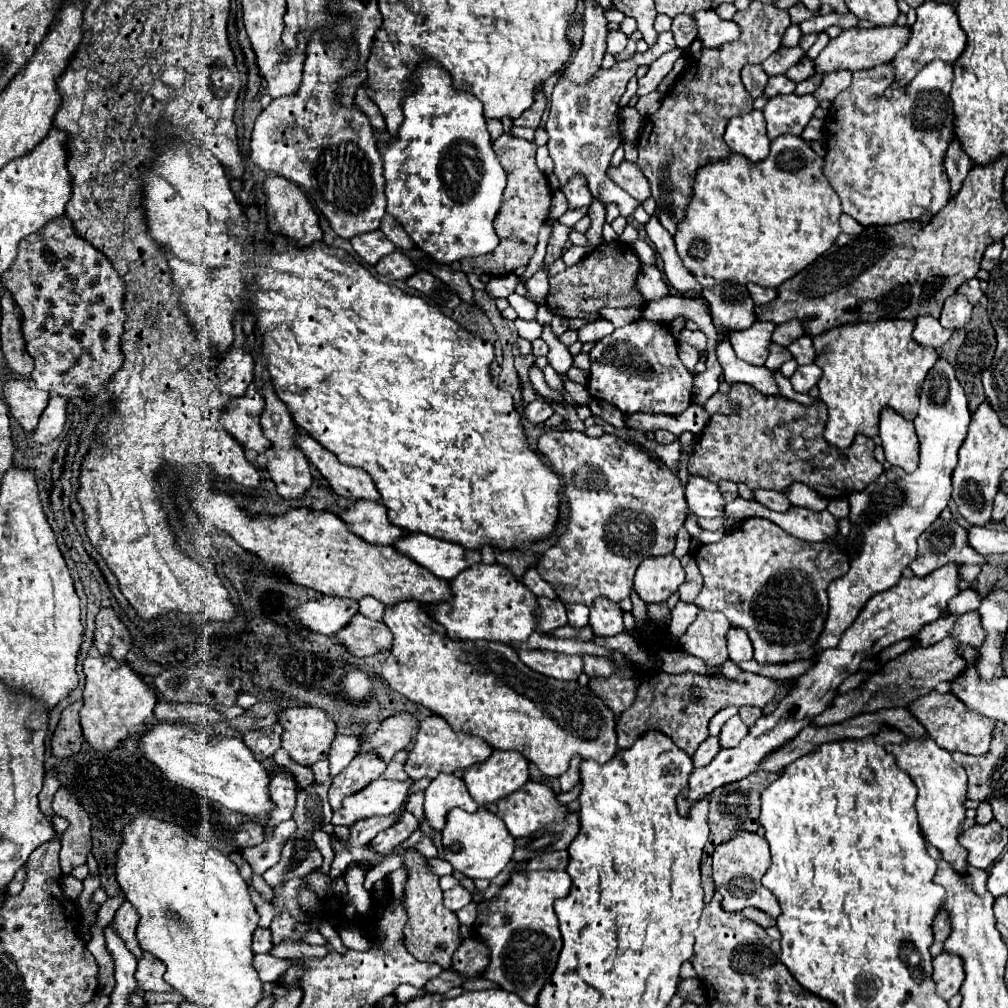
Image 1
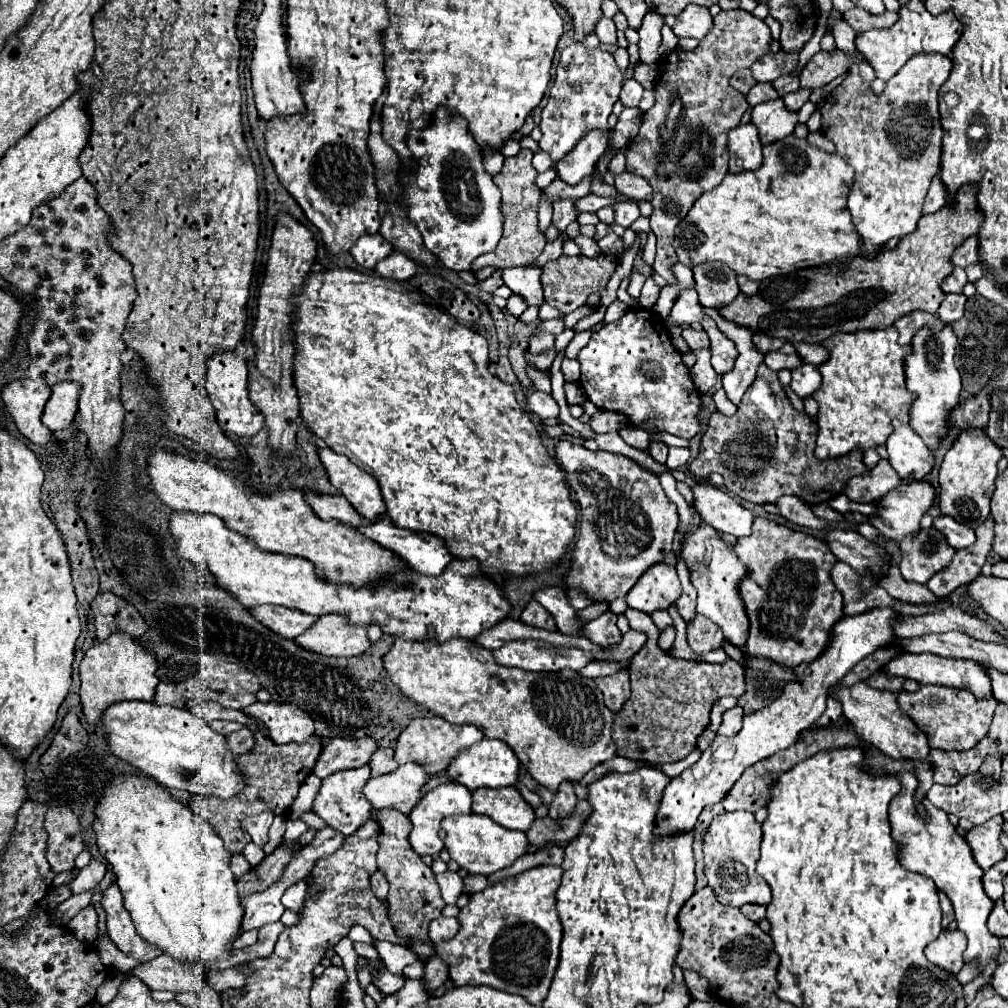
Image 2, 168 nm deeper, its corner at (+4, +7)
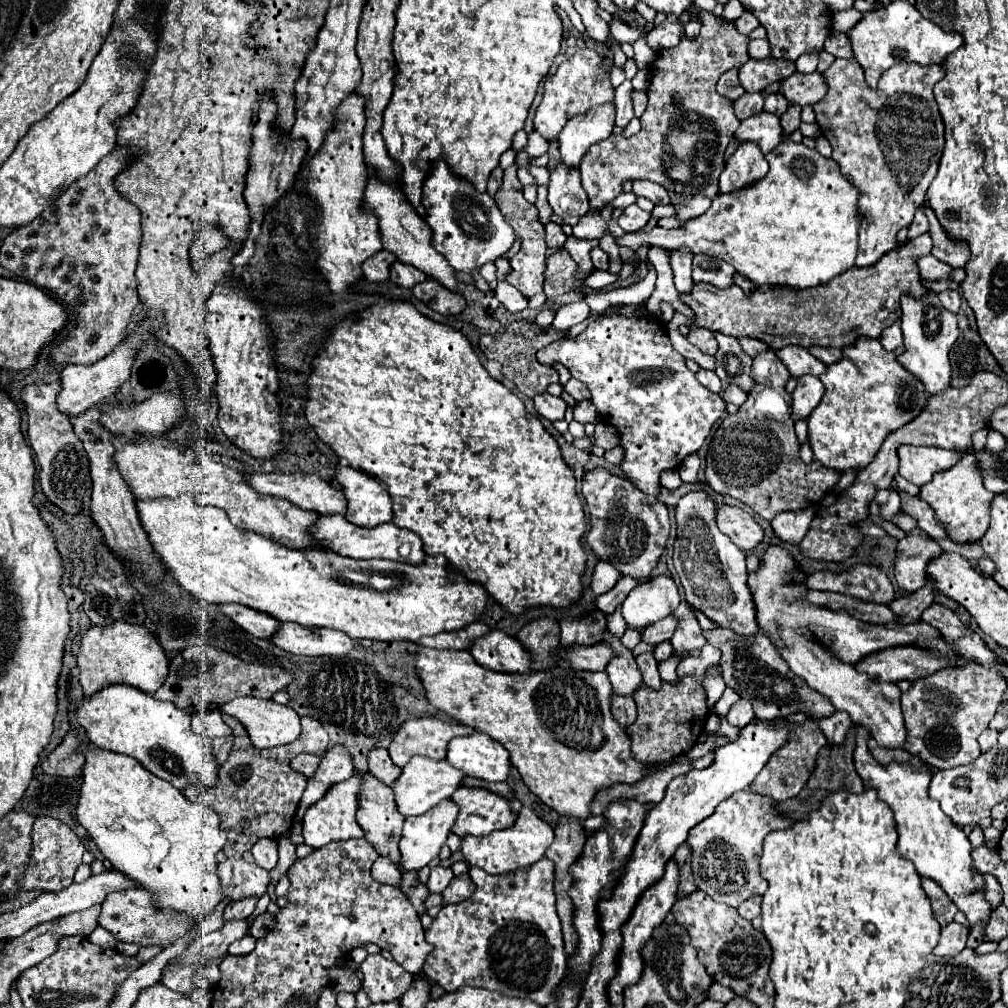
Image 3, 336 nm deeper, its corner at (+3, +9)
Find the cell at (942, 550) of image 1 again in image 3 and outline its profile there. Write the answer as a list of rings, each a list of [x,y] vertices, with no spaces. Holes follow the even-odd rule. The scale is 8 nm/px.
[[[913,529],[907,533],[895,549],[895,581],[905,593],[917,591],[927,575],[925,569],[929,567],[929,559],[941,555],[943,549],[931,537],[927,537],[921,529]]]

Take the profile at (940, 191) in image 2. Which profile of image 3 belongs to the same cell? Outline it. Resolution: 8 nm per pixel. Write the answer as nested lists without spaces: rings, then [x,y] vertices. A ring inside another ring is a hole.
[[[921,205],[917,209],[917,215],[915,215],[913,223],[909,225],[909,237],[919,237],[927,229],[929,229],[929,221],[927,221],[927,215],[925,215],[925,205]]]

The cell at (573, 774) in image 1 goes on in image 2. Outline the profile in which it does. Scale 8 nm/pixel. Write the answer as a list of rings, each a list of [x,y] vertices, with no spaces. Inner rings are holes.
[[[564,783],[562,787],[560,787],[560,793],[556,793],[554,795],[554,801],[552,801],[552,805],[550,805],[550,809],[548,809],[548,817],[552,817],[552,819],[562,819],[562,817],[566,817],[566,815],[570,815],[572,811],[574,811],[574,807],[576,807],[576,795],[574,795],[574,787],[572,787],[572,783]]]

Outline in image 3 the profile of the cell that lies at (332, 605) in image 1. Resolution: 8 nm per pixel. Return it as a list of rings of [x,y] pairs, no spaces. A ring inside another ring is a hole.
[[[221,605],[219,609],[227,613],[237,625],[241,625],[253,637],[269,639],[269,635],[273,635],[273,629],[277,629],[277,619],[269,619],[269,615],[261,615],[259,611],[253,611],[249,607]]]

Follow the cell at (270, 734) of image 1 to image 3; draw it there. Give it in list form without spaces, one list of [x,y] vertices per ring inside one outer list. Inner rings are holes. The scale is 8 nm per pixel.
[[[233,735],[213,739],[213,751],[215,751],[215,757],[217,757],[219,763],[225,763],[227,761],[231,747],[233,747]]]

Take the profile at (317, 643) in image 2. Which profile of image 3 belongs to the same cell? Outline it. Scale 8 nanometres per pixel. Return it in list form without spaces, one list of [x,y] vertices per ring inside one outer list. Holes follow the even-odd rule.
[[[281,623],[271,641],[289,653],[305,657],[345,655],[357,645],[349,635],[341,635],[341,631],[309,631],[297,627],[297,623]]]

